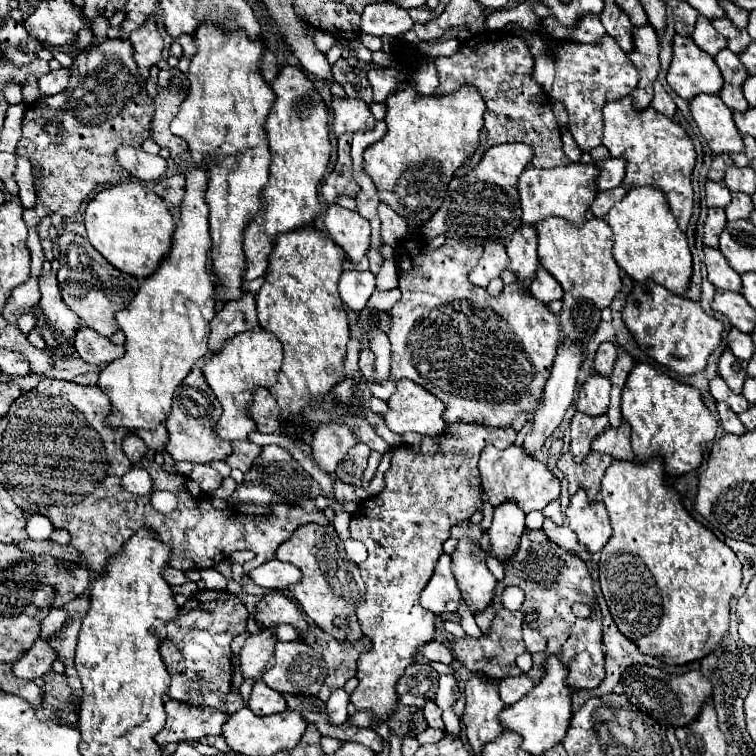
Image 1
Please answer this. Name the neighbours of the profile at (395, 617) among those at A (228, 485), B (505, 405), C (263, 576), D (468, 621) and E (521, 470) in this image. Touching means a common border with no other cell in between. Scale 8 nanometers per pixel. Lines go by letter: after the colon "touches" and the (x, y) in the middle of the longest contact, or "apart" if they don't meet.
A: apart
B: touches (479, 424)
C: apart
D: apart
E: touches (479, 457)

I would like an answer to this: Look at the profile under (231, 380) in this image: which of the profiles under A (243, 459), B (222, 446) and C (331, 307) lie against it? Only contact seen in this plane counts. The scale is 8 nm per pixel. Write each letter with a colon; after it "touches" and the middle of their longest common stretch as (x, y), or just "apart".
A: touches (239, 439)
B: touches (220, 405)
C: touches (282, 351)

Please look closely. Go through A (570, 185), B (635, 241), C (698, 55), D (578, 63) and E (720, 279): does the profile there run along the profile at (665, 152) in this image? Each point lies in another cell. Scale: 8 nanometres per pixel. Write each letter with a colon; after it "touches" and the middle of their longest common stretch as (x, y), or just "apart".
A: apart
B: touches (664, 199)
C: apart
D: touches (602, 114)
E: apart

